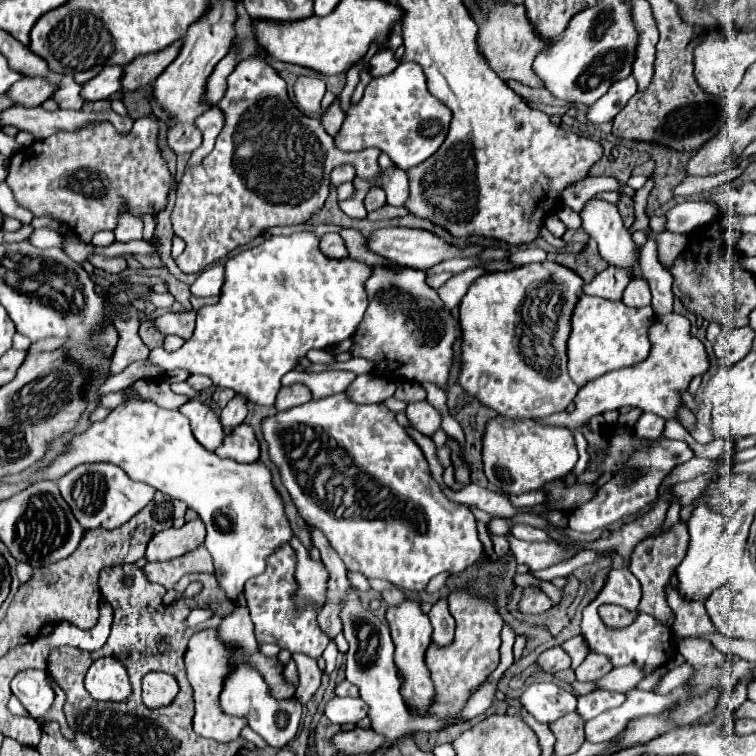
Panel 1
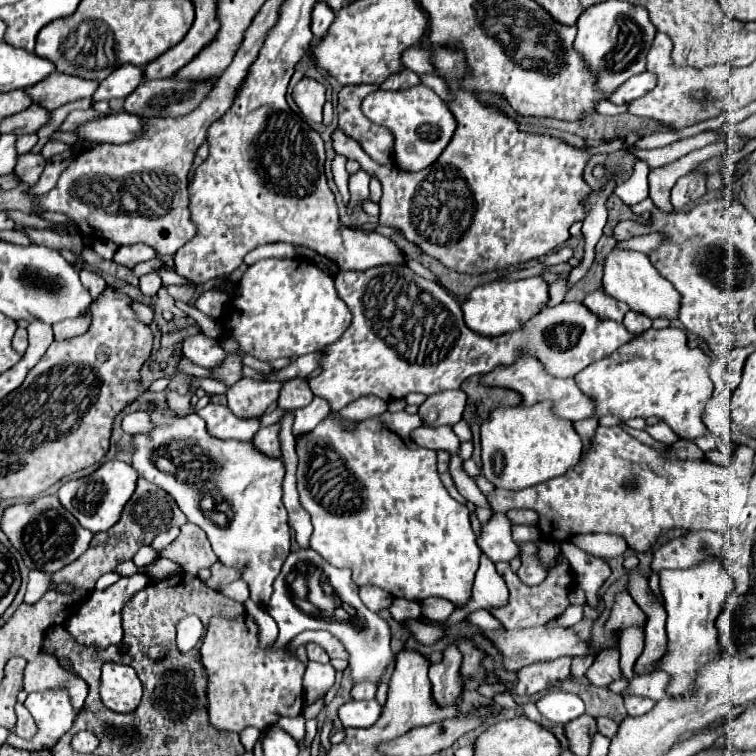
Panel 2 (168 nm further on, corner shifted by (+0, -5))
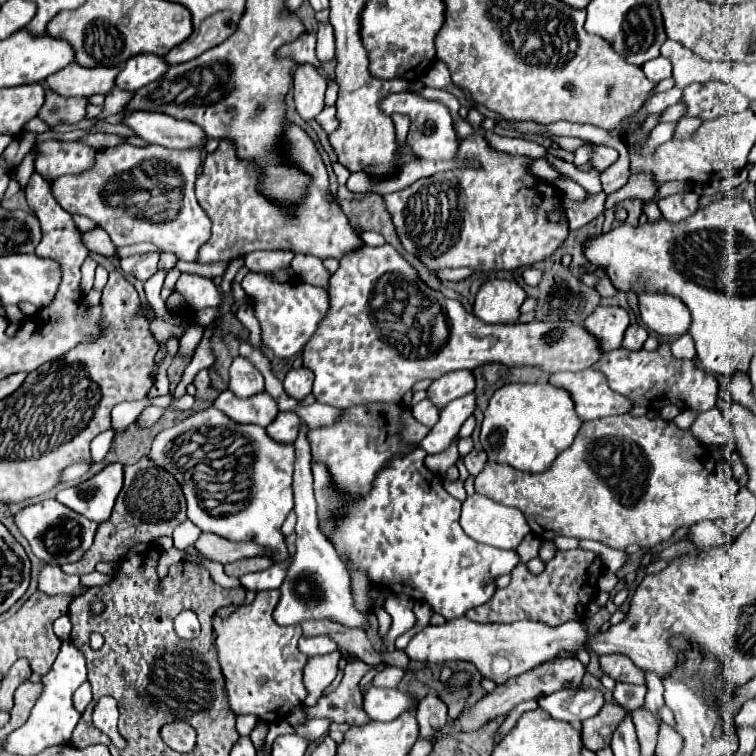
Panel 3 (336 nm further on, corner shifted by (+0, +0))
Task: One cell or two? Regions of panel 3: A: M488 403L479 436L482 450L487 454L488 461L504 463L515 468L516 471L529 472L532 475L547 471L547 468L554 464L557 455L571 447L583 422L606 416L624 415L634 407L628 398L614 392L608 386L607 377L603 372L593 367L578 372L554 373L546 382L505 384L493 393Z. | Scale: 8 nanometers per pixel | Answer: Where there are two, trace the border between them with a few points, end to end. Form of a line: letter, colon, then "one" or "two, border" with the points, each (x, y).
A: two, border (547, 381), (562, 387), (570, 394), (574, 402), (576, 414), (583, 421)

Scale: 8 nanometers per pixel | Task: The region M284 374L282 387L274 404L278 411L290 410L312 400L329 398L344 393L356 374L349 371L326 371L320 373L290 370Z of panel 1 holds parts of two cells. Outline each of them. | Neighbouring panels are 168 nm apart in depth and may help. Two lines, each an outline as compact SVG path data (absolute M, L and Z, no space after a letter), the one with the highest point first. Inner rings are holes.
M290 370L284 374L282 386L295 383L306 384L311 390L312 400L329 398L344 393L349 384L355 380L356 374L349 371L326 371L320 373L301 372L301 370Z
M295 383L281 387L274 406L278 411L285 411L310 401L312 401L311 390L307 388L306 384Z

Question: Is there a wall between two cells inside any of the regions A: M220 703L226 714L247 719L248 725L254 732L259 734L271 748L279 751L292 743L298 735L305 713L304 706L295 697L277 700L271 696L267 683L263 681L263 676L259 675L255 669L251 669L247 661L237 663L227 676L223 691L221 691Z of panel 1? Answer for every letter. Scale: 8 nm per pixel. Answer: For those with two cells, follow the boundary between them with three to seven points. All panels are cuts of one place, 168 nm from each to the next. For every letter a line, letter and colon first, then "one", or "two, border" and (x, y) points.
A: one

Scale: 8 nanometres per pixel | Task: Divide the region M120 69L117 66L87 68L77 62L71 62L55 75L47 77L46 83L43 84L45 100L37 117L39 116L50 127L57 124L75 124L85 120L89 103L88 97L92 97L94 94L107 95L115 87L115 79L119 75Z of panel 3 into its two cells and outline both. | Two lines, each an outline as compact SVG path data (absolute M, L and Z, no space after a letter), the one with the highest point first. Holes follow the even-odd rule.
M71 62L55 75L47 77L46 84L61 96L92 97L94 94L107 95L115 87L120 67L87 68Z
M44 83L45 100L37 117L50 127L57 124L75 124L86 119L88 98L78 96L61 96Z

